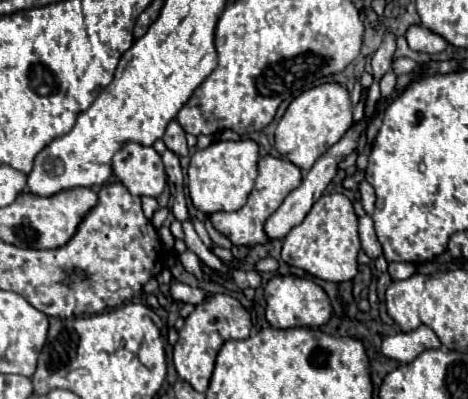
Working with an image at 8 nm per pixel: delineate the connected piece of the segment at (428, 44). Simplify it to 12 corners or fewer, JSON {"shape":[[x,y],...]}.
{"shape":[[411,26],[407,38],[411,50],[439,54],[445,38],[423,26]]}

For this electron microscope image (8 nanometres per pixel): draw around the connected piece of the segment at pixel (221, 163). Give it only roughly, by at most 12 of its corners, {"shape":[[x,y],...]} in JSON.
{"shape":[[253,140],[191,156],[187,186],[203,214],[243,208],[257,178]]}

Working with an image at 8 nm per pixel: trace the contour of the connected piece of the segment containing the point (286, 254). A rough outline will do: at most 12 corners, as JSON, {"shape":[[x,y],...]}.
{"shape":[[345,194],[321,196],[281,258],[325,282],[357,274],[361,242]]}

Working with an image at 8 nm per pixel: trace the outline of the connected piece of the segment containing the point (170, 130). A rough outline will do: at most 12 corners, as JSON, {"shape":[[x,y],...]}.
{"shape":[[175,120],[167,126],[163,142],[177,156],[187,156],[185,132]]}

